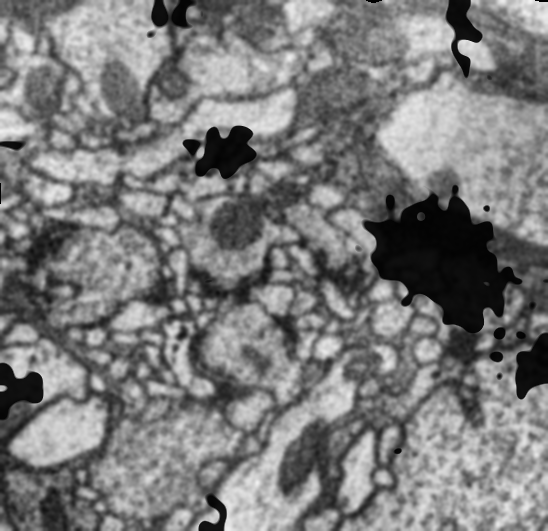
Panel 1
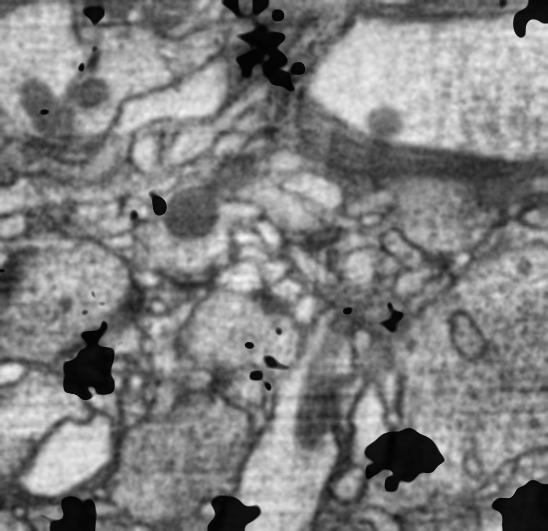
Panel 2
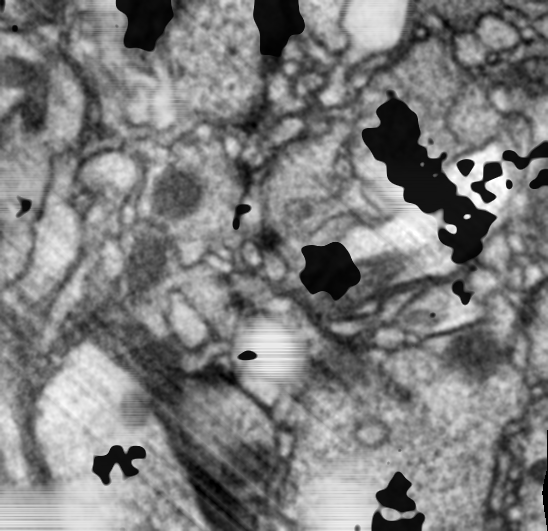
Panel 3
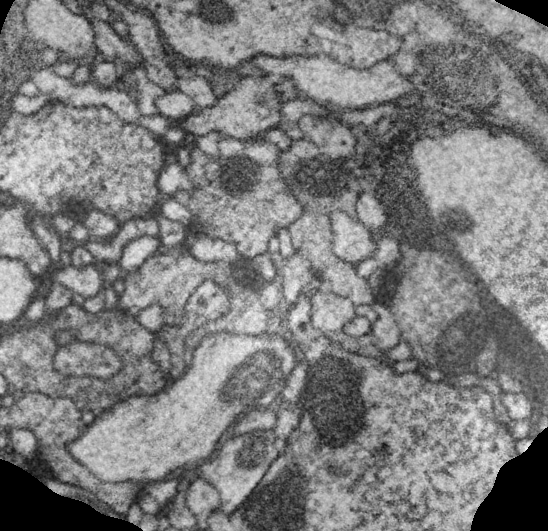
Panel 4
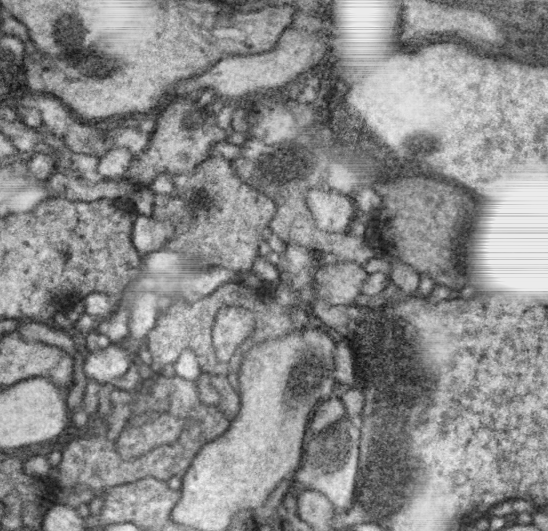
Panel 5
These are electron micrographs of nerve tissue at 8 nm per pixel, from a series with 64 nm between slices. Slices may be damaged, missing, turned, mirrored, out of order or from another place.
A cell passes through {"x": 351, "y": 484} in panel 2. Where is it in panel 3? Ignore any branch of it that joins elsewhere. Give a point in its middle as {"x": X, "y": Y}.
{"x": 483, "y": 280}

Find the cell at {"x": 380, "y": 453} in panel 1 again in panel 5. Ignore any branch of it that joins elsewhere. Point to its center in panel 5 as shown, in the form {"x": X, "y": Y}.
{"x": 353, "y": 401}

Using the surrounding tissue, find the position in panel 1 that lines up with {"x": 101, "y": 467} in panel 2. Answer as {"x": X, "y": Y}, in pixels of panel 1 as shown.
{"x": 86, "y": 448}

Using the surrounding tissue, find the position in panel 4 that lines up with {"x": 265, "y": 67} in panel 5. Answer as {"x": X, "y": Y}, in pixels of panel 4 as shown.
{"x": 354, "y": 83}

